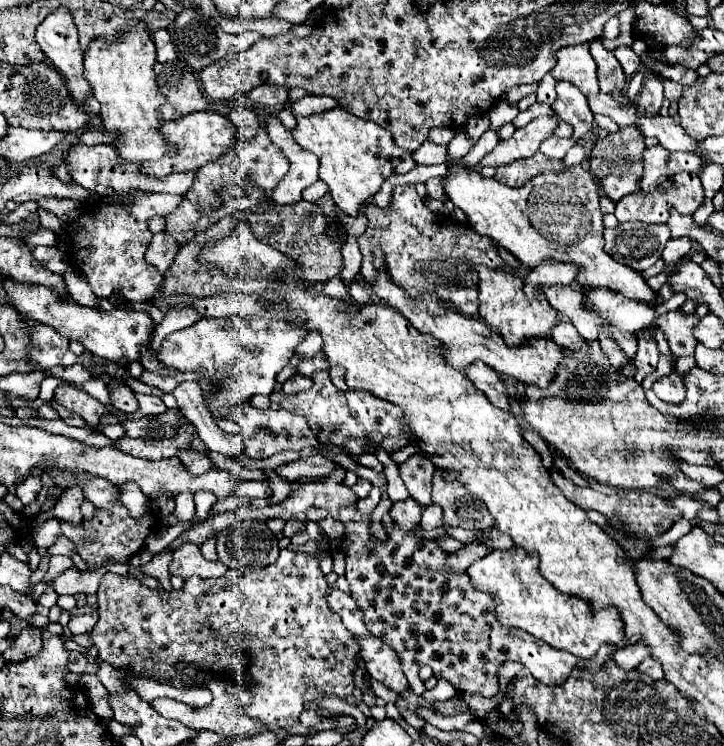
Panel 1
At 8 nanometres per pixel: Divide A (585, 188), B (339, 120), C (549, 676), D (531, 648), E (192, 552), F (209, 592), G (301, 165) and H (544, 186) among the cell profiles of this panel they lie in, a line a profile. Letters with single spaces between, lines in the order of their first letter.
A H
B
C D
E
F
G

